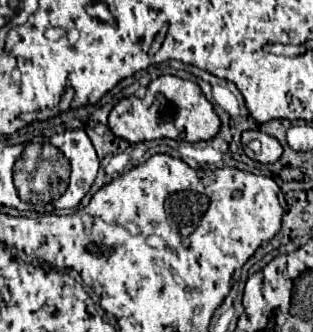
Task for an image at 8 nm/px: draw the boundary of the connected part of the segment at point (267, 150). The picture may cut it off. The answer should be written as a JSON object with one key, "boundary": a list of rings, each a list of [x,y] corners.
{"boundary":[[[257,132],[255,138],[259,138],[259,142],[261,142],[261,152],[255,154],[255,152],[251,152],[251,150],[245,146],[245,154],[247,154],[249,158],[261,162],[261,164],[277,162],[279,156],[281,156],[281,152],[283,152],[283,150],[281,150],[281,144],[277,142],[277,138],[269,136],[269,134],[263,134],[263,132]]]}

